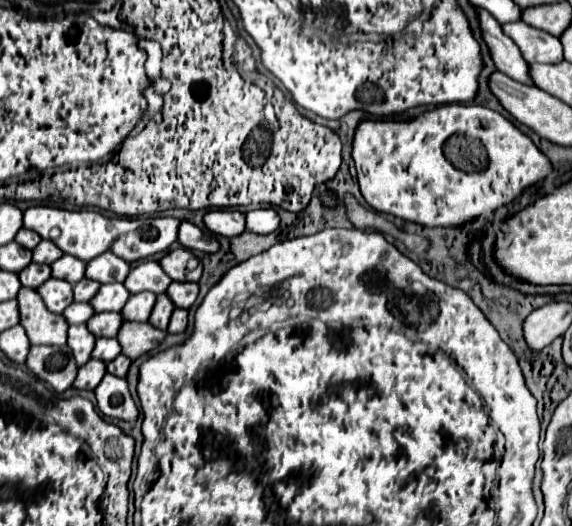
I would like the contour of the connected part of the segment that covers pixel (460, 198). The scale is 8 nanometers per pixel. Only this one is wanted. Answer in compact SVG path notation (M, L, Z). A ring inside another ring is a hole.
M446 104L446 106L420 114L412 122L366 120L356 128L352 158L354 158L356 170L358 170L360 192L370 208L374 208L376 212L398 216L406 222L416 222L426 228L468 226L474 220L478 220L480 216L490 214L490 212L498 210L500 206L514 202L524 192L524 188L528 188L530 184L536 184L538 180L544 180L552 172L552 162L548 160L548 156L542 154L526 134L522 134L502 114L498 114L490 108L478 106L478 104ZM444 154L448 158L452 158L456 168L464 168L464 170L468 168L468 172L470 170L480 172L482 170L480 162L484 162L484 168L488 164L488 168L482 174L460 172L446 160Z

